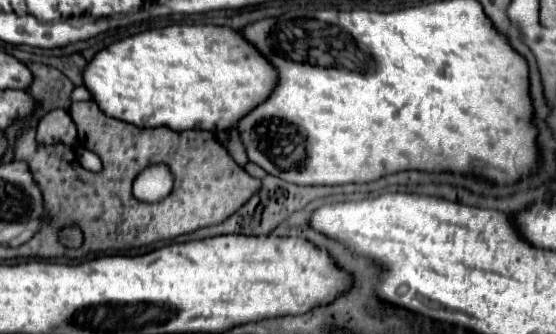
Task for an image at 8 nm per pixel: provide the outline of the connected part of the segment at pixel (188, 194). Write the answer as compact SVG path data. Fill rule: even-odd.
M92 101L72 103L70 117L78 127L78 139L84 143L84 147L102 159L104 169L100 173L82 169L82 165L74 161L74 153L70 147L38 145L34 139L34 129L24 131L18 139L16 159L24 159L30 163L30 171L44 193L46 209L52 217L50 221L60 221L62 225L70 221L82 227L84 245L74 253L88 255L98 249L108 251L114 249L114 243L116 249L132 249L156 241L174 239L200 227L218 225L230 215L234 215L238 207L248 203L250 197L260 191L262 181L248 175L238 165L234 171L234 159L228 155L226 147L216 139L216 133L212 131L194 129L178 133L166 127L136 127L132 123L108 117ZM138 161L140 171L148 163L170 165L174 173L174 191L164 201L138 203L132 197L132 181L138 175Z

